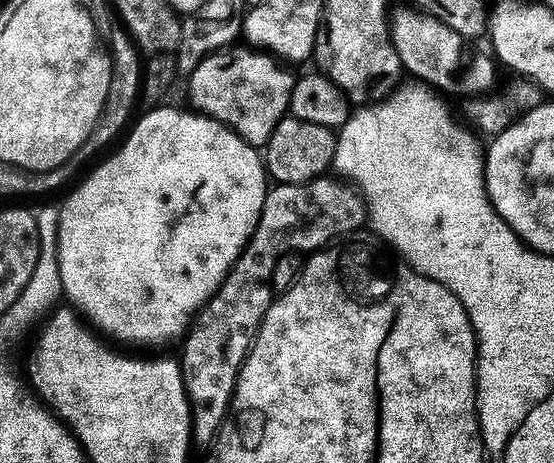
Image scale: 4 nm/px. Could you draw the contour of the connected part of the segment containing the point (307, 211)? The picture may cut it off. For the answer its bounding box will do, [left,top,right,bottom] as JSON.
[179,177,366,443]

